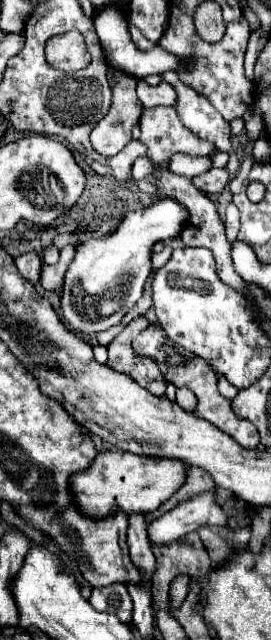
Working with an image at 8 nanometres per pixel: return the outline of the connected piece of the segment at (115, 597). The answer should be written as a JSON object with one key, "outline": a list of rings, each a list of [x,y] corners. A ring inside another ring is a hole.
{"outline":[[[111,584],[111,586],[103,586],[103,588],[93,588],[89,602],[99,612],[115,614],[123,624],[131,622],[133,602],[131,602],[131,596],[129,596],[125,584]]]}

